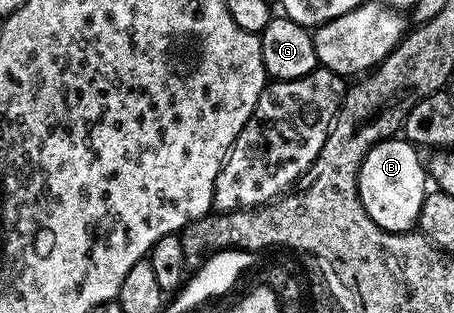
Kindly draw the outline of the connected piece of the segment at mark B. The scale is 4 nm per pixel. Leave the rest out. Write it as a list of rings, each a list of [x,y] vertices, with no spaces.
[[[394,137],[392,139],[384,139],[382,143],[376,143],[369,150],[367,157],[363,157],[361,168],[357,174],[357,192],[361,198],[363,209],[367,209],[367,217],[371,217],[371,221],[375,221],[375,225],[379,225],[388,231],[400,231],[409,233],[417,227],[417,218],[421,212],[421,206],[427,194],[427,167],[420,159],[418,148],[414,147],[408,139],[404,137]]]

